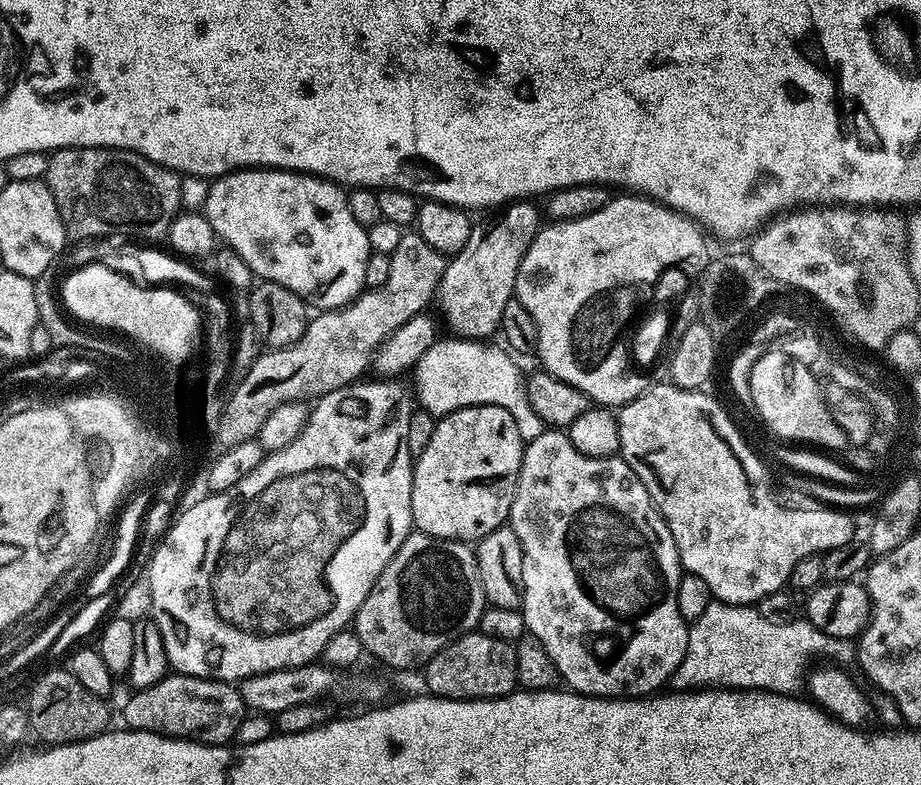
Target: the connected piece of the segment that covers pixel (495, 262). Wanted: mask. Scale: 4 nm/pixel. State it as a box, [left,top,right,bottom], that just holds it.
[434,200,542,341]

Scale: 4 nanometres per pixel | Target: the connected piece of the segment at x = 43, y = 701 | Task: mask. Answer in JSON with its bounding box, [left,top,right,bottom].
[26,667,109,746]

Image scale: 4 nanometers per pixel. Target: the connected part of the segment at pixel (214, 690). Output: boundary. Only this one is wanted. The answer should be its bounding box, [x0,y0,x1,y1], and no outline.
[124,674,246,746]

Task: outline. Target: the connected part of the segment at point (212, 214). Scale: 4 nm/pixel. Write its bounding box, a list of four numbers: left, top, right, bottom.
[202,168,370,310]

